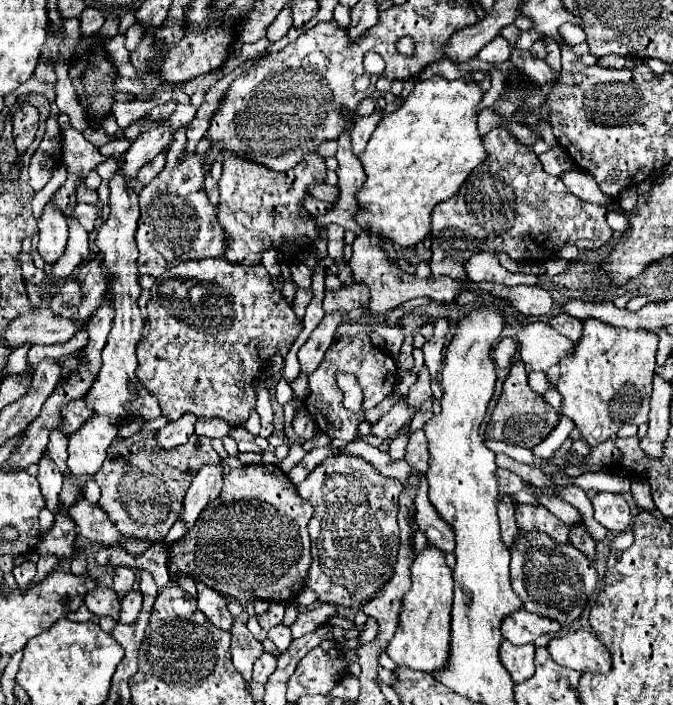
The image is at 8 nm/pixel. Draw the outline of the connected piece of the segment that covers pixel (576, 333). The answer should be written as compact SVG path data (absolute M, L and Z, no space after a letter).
M559 311L553 319L551 319L551 327L555 331L559 331L561 335L569 337L573 343L577 343L581 339L581 333L583 333L583 323L575 317L569 317L565 315L563 311Z

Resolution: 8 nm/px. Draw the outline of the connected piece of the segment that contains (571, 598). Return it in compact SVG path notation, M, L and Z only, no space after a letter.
M519 531L515 545L511 547L511 585L513 585L513 591L521 597L525 611L551 617L559 621L561 625L575 623L583 607L587 605L589 597L595 593L597 583L599 583L599 577L597 577L593 563L579 549L575 549L573 545L559 545L545 533L521 533Z

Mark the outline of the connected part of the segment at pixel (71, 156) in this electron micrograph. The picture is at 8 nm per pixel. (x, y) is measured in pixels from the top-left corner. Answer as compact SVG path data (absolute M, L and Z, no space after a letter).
M71 123L63 131L63 163L69 171L67 183L55 193L53 201L59 209L65 209L69 203L69 195L77 189L77 177L87 177L99 163L107 161L107 155L101 155L99 149L89 143L81 131L77 131Z

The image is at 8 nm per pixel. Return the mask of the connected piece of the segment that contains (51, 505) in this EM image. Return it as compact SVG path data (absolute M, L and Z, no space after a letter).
M45 455L41 457L39 461L39 489L41 489L41 495L45 499L45 507L51 511L51 513L59 513L61 511L61 499L59 499L59 493L61 493L61 485L63 485L63 475L59 473L59 467Z

